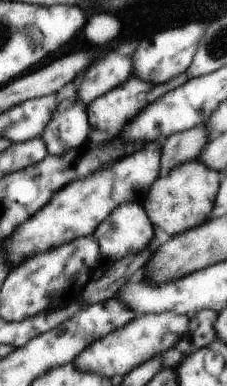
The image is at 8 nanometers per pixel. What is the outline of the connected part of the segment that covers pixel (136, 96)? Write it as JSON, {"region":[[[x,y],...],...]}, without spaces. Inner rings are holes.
{"region":[[[183,73],[160,85],[150,85],[145,81],[139,82],[135,78],[137,77],[127,78],[123,84],[119,84],[107,94],[98,96],[86,106],[86,119],[90,123],[87,142],[93,145],[113,142],[119,136],[122,128],[126,127],[126,124],[130,123],[145,107],[153,103],[155,99],[165,95],[166,92],[180,87],[189,77]]]}

